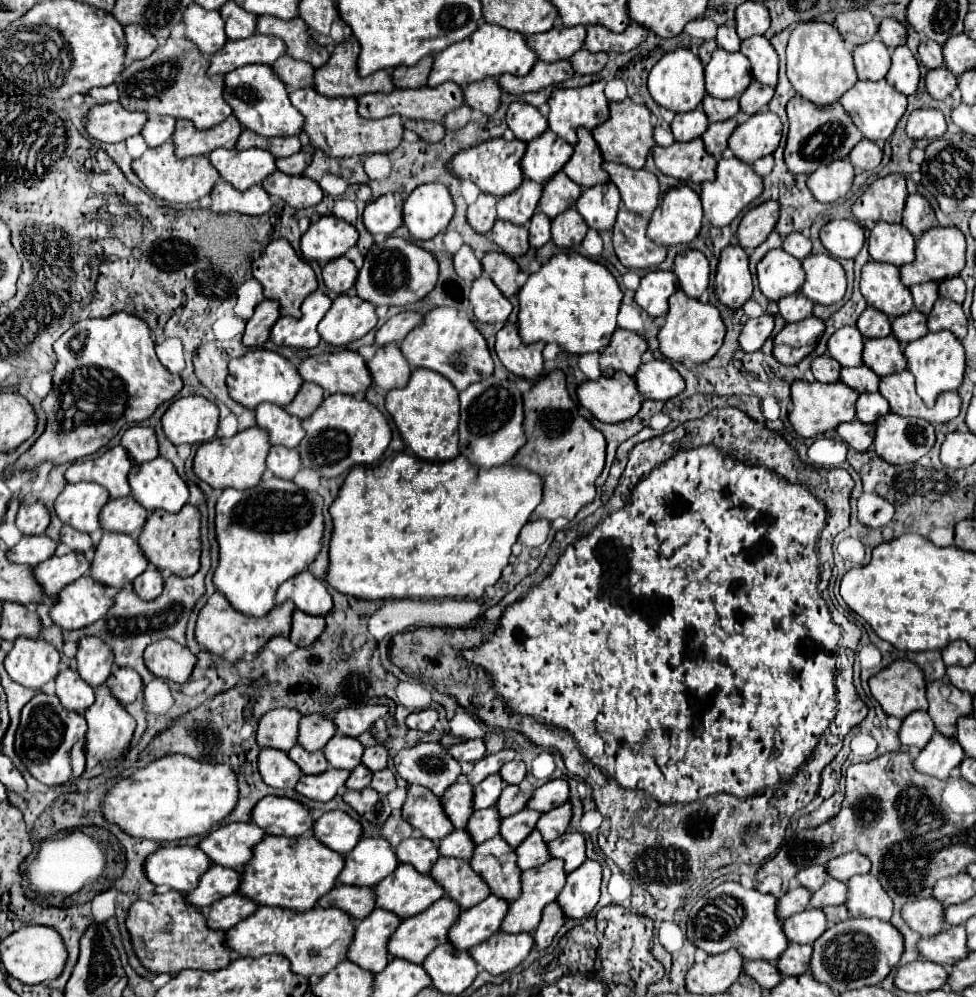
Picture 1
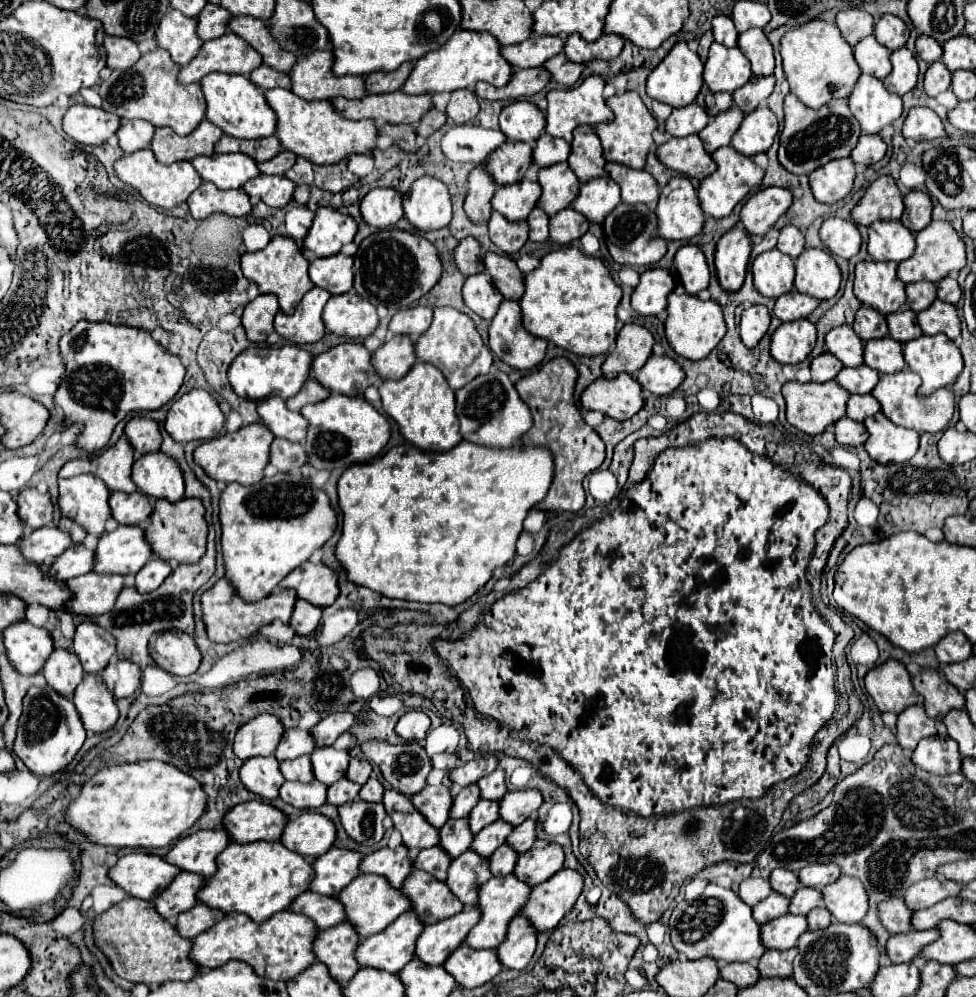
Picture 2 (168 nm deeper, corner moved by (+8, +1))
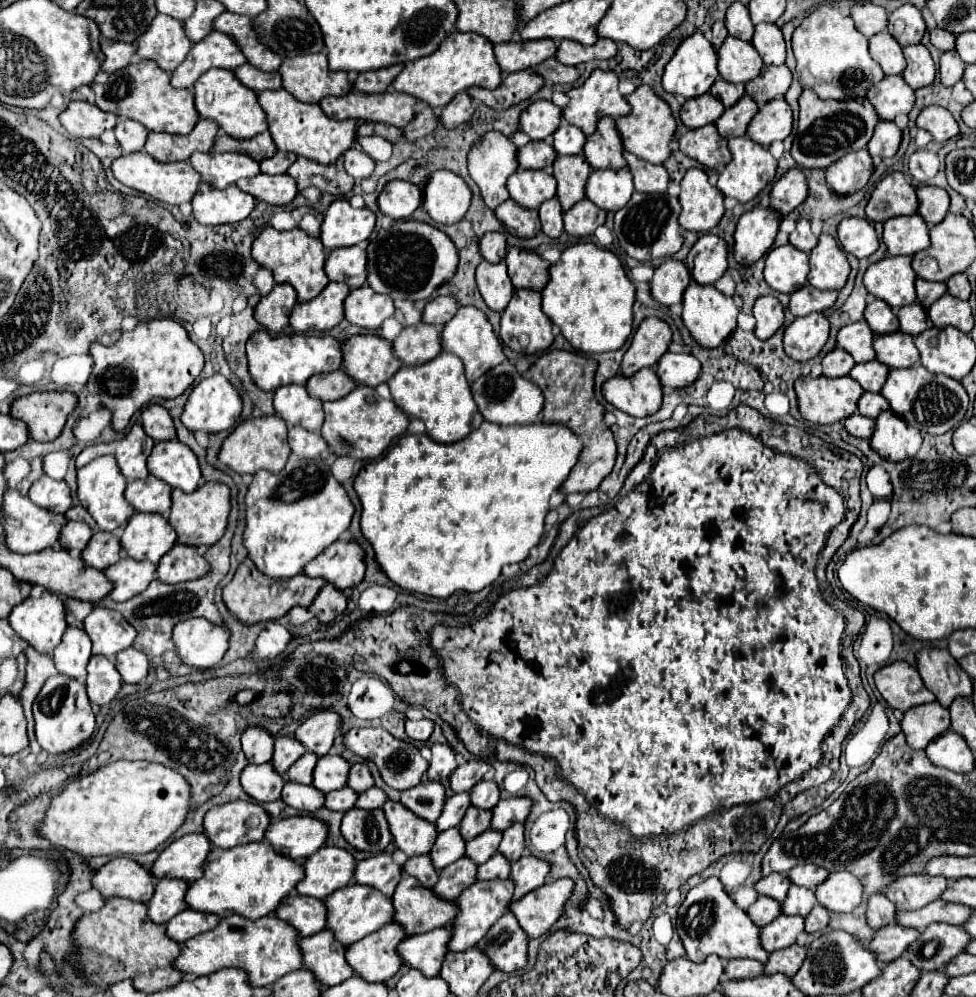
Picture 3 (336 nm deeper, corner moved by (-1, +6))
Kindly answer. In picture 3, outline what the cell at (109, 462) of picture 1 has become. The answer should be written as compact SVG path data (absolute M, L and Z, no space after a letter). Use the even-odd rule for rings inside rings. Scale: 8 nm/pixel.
M141 423L133 425L127 433L127 441L113 441L113 443L95 443L87 445L77 457L75 465L77 469L85 467L89 461L101 457L101 455L113 455L121 473L127 477L127 481L135 479L145 479L147 467L145 461L153 449L153 439L143 431Z

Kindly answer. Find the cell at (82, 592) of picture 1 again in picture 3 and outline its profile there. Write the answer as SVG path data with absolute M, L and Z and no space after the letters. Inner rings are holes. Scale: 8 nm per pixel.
M125 557L107 567L105 575L113 583L109 597L113 601L127 601L149 587L149 583L155 579L155 565L149 561L135 561Z

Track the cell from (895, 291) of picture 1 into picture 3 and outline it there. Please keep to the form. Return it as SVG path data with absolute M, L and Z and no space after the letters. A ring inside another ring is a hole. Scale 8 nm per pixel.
M885 257L869 265L863 285L873 297L889 303L893 309L913 303L915 273L911 269L911 257Z

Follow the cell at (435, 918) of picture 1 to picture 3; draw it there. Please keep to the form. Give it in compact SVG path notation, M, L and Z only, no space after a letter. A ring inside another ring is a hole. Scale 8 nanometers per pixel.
M385 925L377 933L371 933L369 937L363 937L361 941L349 945L347 961L355 969L357 975L361 975L367 981L387 981L401 969L401 955L397 953L397 945L405 939L405 933L401 933L401 925Z

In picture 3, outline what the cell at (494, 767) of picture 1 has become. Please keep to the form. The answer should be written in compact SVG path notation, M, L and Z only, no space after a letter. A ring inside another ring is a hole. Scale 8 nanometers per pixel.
M473 759L473 761L467 761L467 763L459 765L459 767L451 773L451 789L453 789L455 793L471 791L473 785L475 785L477 781L481 781L489 769L491 769L491 767L489 767L483 759Z

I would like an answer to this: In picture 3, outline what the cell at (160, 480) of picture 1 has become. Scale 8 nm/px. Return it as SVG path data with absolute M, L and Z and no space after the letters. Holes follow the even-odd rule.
M177 439L155 443L147 459L147 469L153 477L165 481L173 489L179 487L185 493L191 493L199 487L201 471L197 457Z

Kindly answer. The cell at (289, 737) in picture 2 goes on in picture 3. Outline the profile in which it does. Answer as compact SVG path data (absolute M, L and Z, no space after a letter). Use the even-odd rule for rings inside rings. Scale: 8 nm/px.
M285 735L285 737L277 737L275 739L275 753L273 753L273 765L279 773L287 773L287 769L305 753L305 749L301 749L301 745L297 745L297 741L293 741L293 735Z

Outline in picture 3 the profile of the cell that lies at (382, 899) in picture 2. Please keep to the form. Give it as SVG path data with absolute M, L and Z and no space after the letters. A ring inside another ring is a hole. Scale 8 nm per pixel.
M351 883L347 887L337 889L335 893L331 893L325 899L327 905L327 927L335 933L335 937L343 943L343 945L351 945L363 937L367 937L369 933L381 929L385 923L393 921L393 901L389 897L381 897L381 893L377 893L377 889L369 889L365 885L357 885Z

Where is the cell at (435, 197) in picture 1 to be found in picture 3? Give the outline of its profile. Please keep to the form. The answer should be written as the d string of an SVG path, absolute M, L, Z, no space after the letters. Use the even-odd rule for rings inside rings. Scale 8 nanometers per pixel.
M435 171L423 191L423 209L439 225L463 219L471 203L469 185L451 171Z

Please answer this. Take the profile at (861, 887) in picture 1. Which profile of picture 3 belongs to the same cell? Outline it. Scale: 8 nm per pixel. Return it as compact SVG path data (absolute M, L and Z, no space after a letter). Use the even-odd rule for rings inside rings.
M839 871L839 873L831 873L827 881L817 885L815 895L825 909L851 913L863 899L863 885L851 873Z

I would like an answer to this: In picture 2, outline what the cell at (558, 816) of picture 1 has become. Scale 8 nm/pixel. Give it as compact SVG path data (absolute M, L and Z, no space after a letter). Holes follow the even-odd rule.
M528 818L528 822L522 822L520 826L516 826L508 838L506 838L506 844L512 846L514 852L522 854L526 850L530 850L530 846L536 842L536 820L534 818Z

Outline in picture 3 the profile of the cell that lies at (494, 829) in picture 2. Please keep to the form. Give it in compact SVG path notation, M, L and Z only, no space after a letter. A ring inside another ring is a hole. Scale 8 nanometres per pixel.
M487 829L485 833L467 841L465 855L471 857L477 865L481 865L481 863L489 861L489 857L493 857L493 853L497 853L499 843L501 843L501 833L497 833L493 829Z

